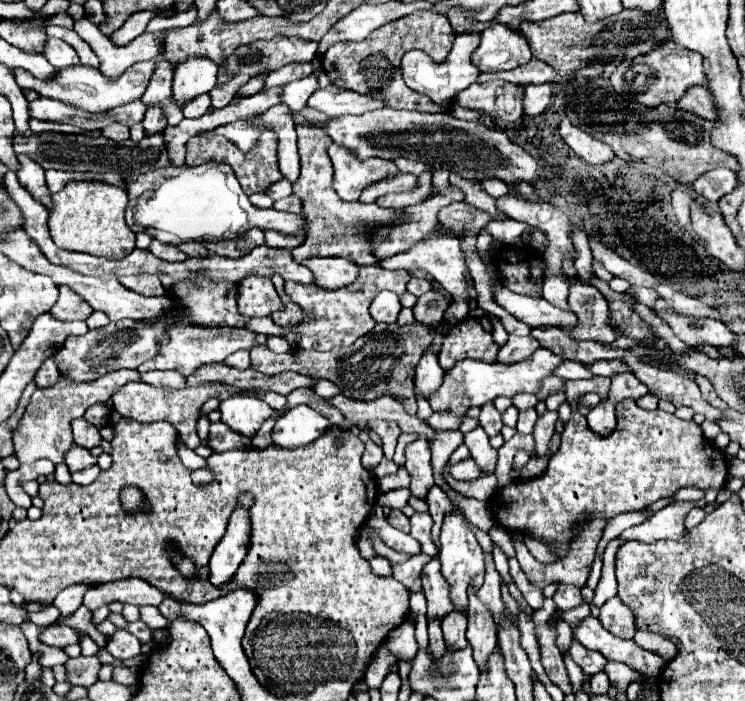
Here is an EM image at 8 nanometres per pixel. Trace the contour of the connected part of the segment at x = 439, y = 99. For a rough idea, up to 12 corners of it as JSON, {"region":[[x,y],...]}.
{"region":[[458,34],[442,64],[404,54],[402,78],[436,104],[476,82],[480,34]]}

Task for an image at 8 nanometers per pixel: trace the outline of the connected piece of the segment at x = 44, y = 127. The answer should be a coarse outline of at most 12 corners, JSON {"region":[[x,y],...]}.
{"region":[[30,118],[33,133],[54,132],[81,134],[69,124],[46,122]]}

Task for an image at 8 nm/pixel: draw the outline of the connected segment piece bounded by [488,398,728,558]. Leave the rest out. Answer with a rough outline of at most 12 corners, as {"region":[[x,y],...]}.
{"region":[[572,412],[544,474],[488,500],[558,558],[590,520],[724,486],[694,420]]}

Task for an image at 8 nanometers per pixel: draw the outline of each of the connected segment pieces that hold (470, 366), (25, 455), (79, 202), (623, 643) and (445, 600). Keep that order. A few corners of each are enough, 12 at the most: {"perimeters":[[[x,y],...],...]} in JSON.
{"perimeters":[[[538,348],[516,364],[464,360],[428,396],[462,416],[498,396],[536,394],[562,362]],[[136,370],[96,382],[60,378],[40,388],[22,416],[14,448],[22,464],[64,462],[74,418],[128,382]],[[104,182],[52,196],[58,248],[120,260],[134,246],[128,196]],[[598,618],[572,634],[588,650],[622,662],[642,676],[658,676],[664,660],[632,640],[616,638]],[[438,558],[422,574],[426,618],[442,620],[452,602]]]}

